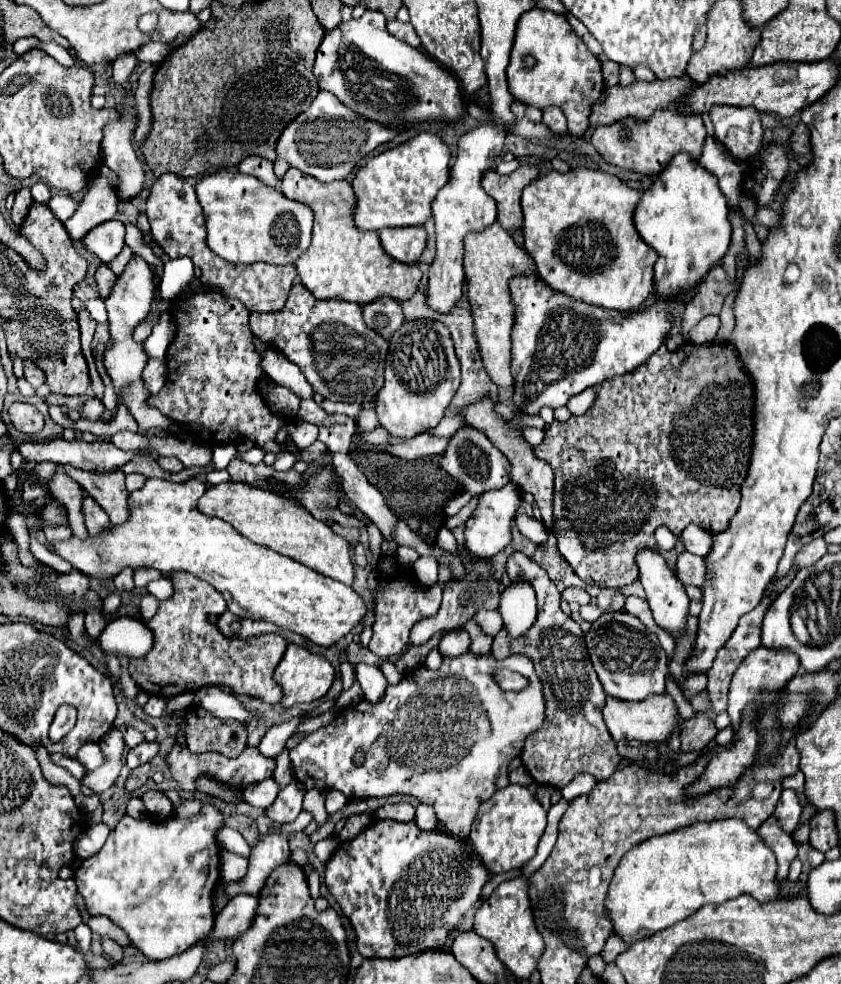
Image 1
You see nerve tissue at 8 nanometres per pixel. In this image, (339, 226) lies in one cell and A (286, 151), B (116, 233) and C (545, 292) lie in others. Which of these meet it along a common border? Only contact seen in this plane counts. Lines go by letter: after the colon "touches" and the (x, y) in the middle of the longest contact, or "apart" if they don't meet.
A: touches (316, 177)
B: apart
C: apart

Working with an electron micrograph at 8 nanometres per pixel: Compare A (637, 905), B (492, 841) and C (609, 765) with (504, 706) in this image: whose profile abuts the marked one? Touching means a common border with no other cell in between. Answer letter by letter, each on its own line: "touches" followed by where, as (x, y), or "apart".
A: apart
B: touches (477, 812)
C: touches (542, 689)

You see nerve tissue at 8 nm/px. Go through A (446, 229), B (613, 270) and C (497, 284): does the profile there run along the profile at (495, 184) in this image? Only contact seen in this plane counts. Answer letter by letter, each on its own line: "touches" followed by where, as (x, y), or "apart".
A: touches (488, 193)
B: touches (520, 200)
C: touches (502, 227)

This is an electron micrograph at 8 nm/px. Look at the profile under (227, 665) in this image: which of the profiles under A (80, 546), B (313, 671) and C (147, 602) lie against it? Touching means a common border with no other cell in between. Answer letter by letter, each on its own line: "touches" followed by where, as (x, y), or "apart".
A: touches (196, 576)
B: touches (274, 671)
C: touches (155, 613)

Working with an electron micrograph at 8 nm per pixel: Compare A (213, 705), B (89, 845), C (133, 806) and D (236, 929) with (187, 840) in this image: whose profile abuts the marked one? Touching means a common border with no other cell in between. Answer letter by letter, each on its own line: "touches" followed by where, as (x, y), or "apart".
A: apart
B: touches (99, 850)
C: touches (134, 817)
D: touches (212, 927)

